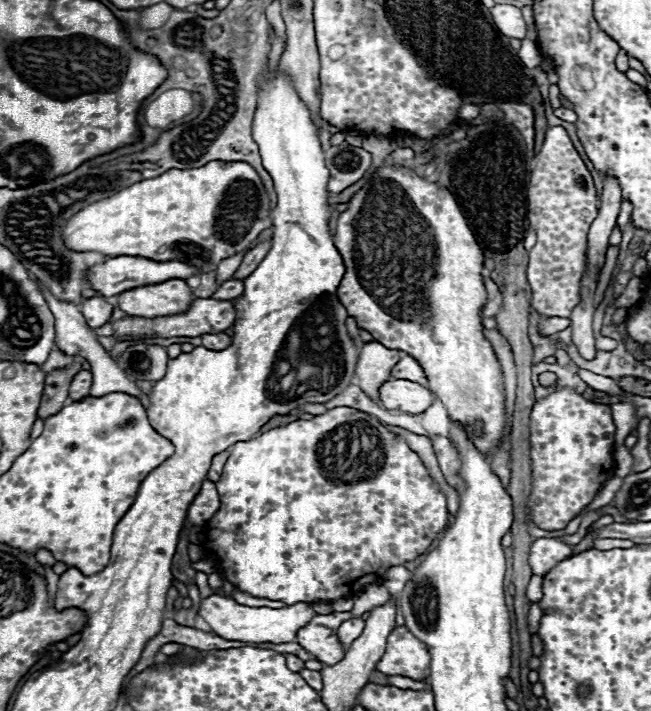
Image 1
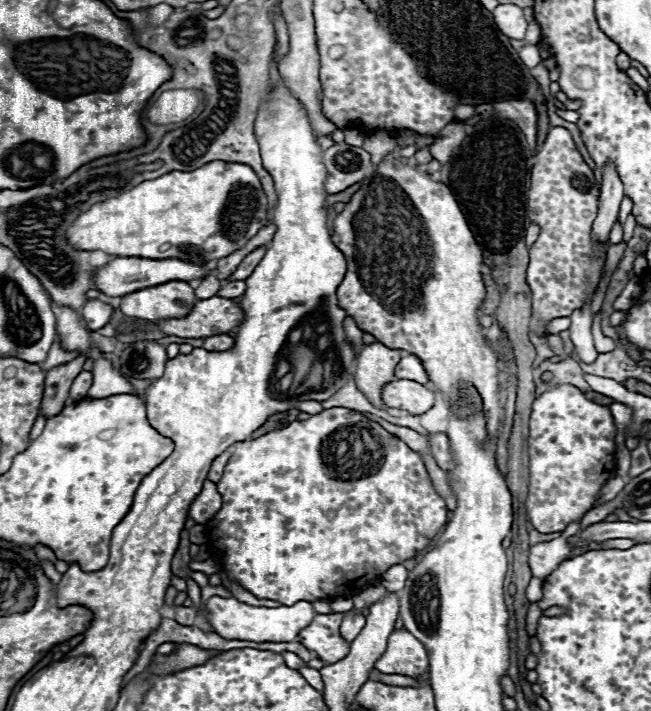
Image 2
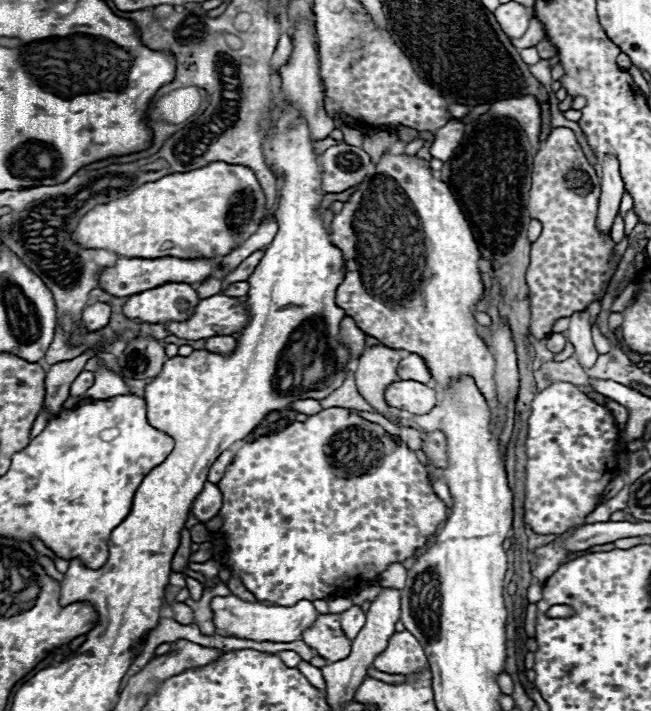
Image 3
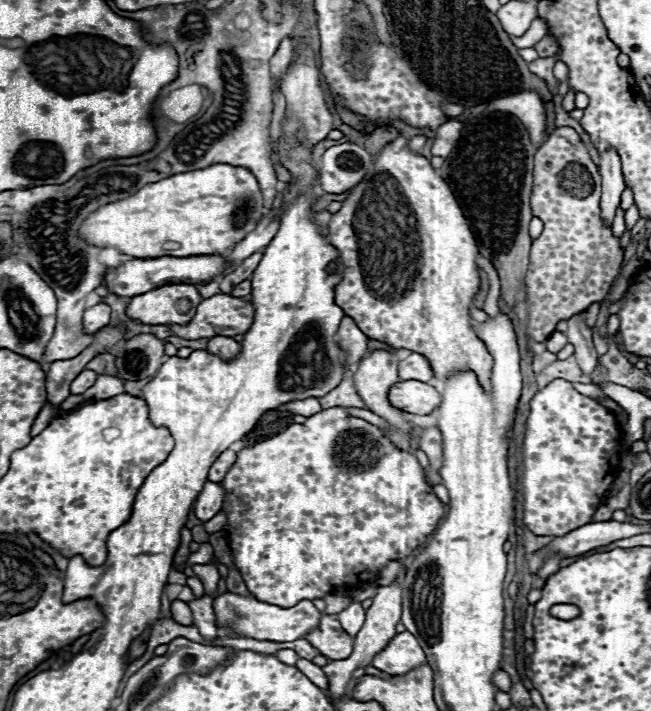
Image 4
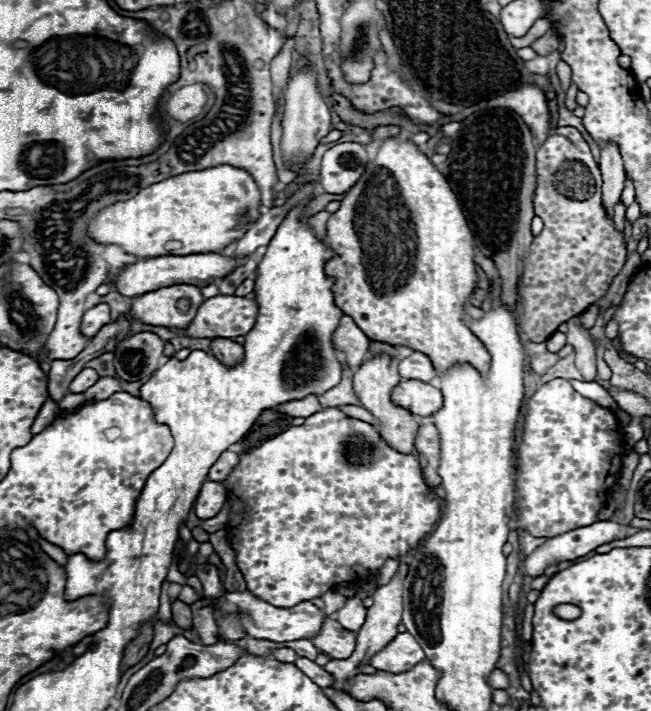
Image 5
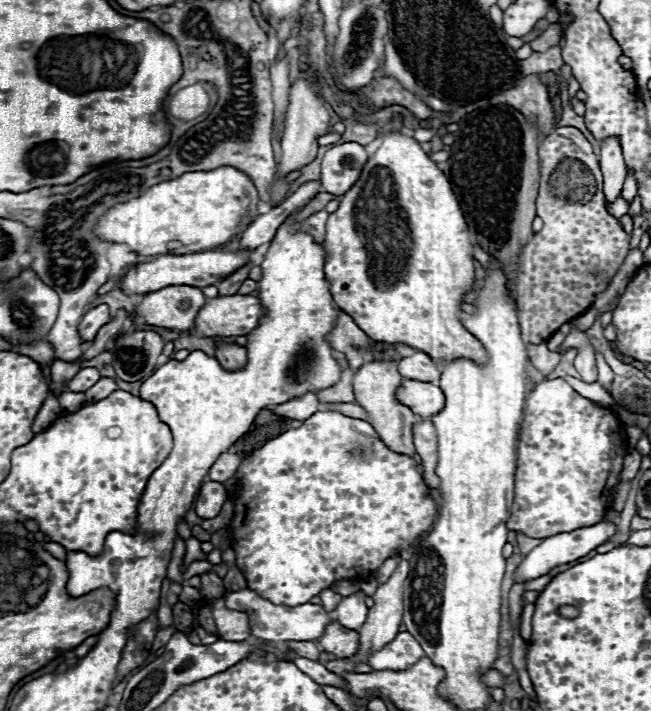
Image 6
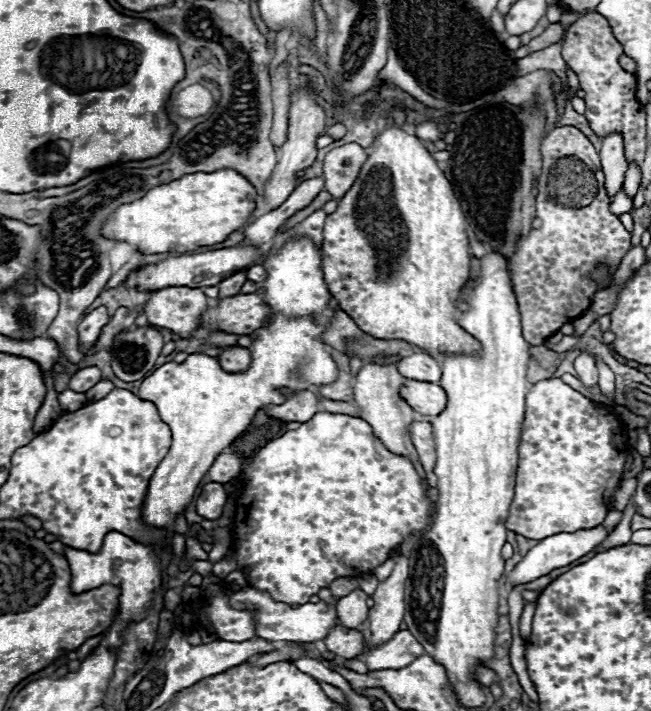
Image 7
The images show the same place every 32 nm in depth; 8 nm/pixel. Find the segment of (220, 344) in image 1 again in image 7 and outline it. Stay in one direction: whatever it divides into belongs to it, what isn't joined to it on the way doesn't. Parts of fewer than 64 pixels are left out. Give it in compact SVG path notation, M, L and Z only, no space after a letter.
M226 346L220 350L218 360L226 372L244 372L250 364L250 352L248 352L248 348Z

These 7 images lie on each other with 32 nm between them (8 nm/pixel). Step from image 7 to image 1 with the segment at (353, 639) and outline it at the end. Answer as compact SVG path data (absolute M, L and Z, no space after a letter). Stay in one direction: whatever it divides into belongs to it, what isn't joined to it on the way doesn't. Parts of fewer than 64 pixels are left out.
M332 612L332 614L318 614L306 626L302 626L296 634L296 642L316 660L322 664L336 664L344 658L344 648L340 648L336 628L348 618L361 617L360 614L350 612Z

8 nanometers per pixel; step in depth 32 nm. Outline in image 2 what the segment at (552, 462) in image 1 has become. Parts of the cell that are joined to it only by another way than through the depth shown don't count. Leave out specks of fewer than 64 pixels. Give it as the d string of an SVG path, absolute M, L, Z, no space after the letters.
M558 384L550 392L538 396L530 414L530 492L526 500L528 520L540 532L562 532L570 522L580 520L598 498L602 486L616 476L616 426L608 406L600 406L588 400L578 388L570 384Z

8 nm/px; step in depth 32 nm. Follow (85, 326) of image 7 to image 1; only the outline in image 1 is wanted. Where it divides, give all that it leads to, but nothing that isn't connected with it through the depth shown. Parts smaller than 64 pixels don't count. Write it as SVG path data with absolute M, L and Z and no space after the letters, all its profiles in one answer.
M100 296L86 298L86 300L82 302L82 306L80 306L80 312L84 314L84 318L86 318L86 322L88 322L90 328L100 328L100 326L104 326L104 324L110 320L112 310L114 310L114 306L108 304L108 302L106 302L104 298L100 298Z

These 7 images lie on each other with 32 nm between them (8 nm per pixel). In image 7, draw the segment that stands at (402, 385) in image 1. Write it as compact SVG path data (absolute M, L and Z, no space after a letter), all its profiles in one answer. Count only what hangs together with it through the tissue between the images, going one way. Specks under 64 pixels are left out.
M406 380L400 388L400 398L424 416L436 416L446 408L446 392L432 382Z

